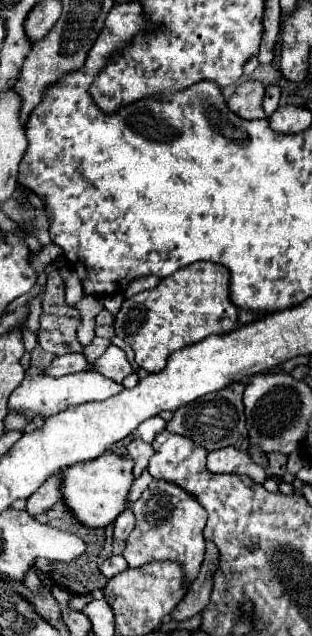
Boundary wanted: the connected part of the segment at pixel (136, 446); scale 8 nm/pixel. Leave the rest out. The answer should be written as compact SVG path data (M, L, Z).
M137 437L135 441L129 443L127 451L129 451L129 457L135 461L133 475L139 477L139 475L147 469L147 463L149 463L149 459L151 459L151 455L153 455L153 447L151 447L149 443L145 443L145 441L141 441L141 439Z

